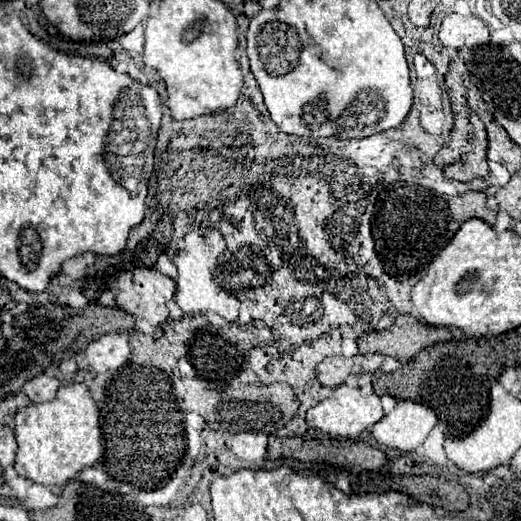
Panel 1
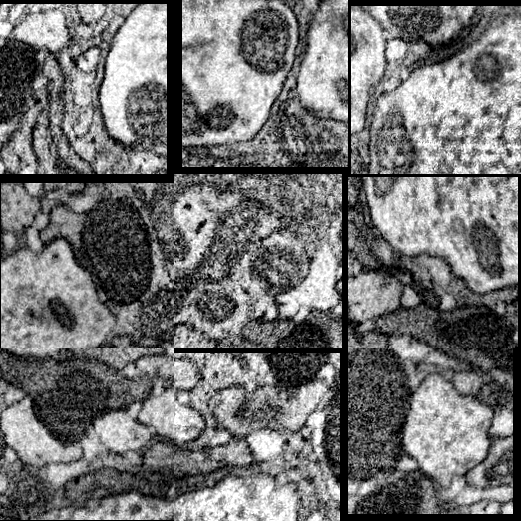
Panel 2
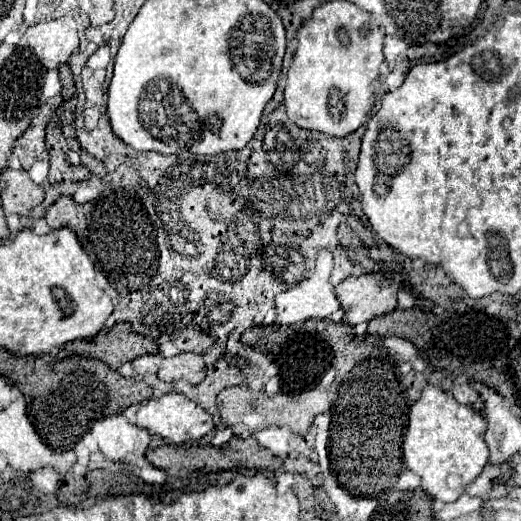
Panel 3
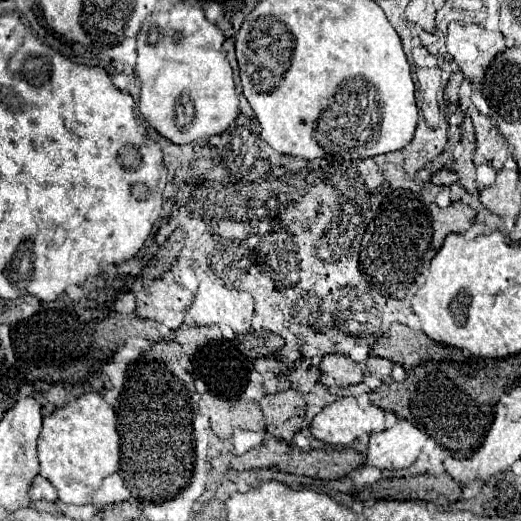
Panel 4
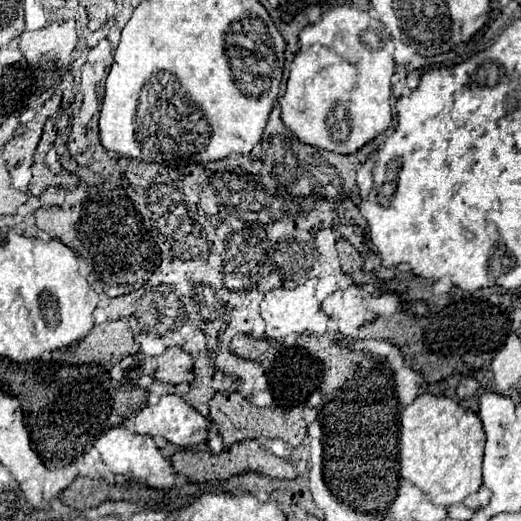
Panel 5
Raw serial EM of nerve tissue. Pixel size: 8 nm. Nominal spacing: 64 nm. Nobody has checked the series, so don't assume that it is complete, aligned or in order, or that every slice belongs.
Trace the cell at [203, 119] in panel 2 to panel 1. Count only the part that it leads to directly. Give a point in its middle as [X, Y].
[333, 72]

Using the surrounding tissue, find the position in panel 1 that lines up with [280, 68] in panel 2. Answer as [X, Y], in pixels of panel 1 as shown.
[262, 75]

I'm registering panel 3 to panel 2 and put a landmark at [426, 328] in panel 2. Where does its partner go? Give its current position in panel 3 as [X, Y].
[423, 327]

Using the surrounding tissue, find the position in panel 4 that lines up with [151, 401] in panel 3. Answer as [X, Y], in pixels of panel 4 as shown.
[369, 401]

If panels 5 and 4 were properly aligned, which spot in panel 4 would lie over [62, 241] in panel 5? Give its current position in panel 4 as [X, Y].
[448, 243]

